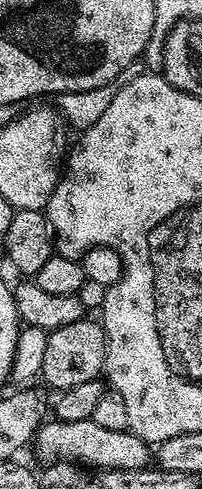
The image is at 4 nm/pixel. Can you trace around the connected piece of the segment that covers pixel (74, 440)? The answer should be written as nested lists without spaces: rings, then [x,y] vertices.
[[[52,418],[50,421],[44,421],[39,424],[39,429],[35,433],[33,447],[39,450],[39,455],[43,459],[68,459],[71,463],[84,463],[87,467],[95,467],[96,472],[105,469],[141,469],[148,466],[153,459],[152,448],[130,429],[105,429],[91,419],[61,421]]]

